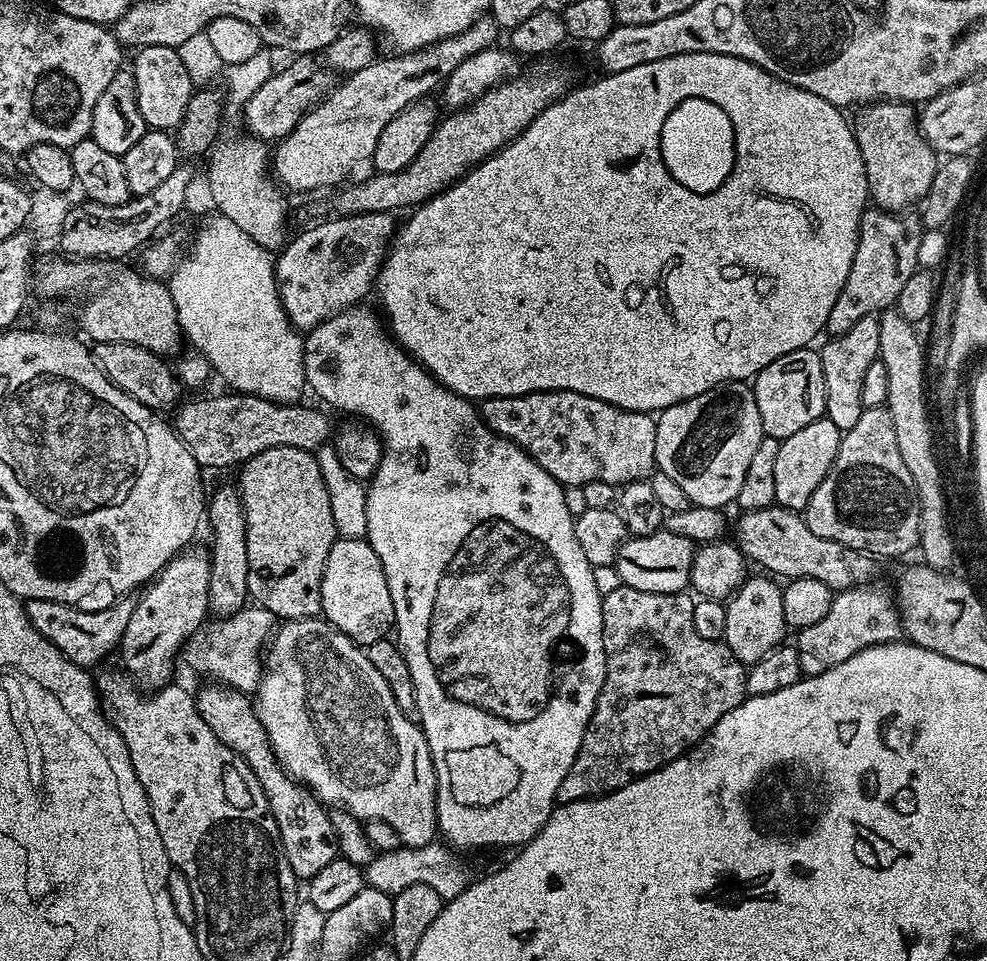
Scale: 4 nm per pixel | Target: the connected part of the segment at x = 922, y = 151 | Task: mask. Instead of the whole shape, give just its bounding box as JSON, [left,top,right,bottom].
[854,100,938,214]

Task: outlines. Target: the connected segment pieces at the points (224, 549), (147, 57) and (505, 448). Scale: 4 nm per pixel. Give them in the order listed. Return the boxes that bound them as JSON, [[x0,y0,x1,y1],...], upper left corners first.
[[206,487,250,617],[130,46,194,130],[303,306,606,850]]

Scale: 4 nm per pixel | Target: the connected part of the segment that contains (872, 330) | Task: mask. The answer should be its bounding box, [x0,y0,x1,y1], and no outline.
[819,316,880,433]

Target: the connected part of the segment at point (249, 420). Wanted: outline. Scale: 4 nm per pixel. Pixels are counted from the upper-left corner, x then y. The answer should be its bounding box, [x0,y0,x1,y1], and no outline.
[174,395,334,469]

